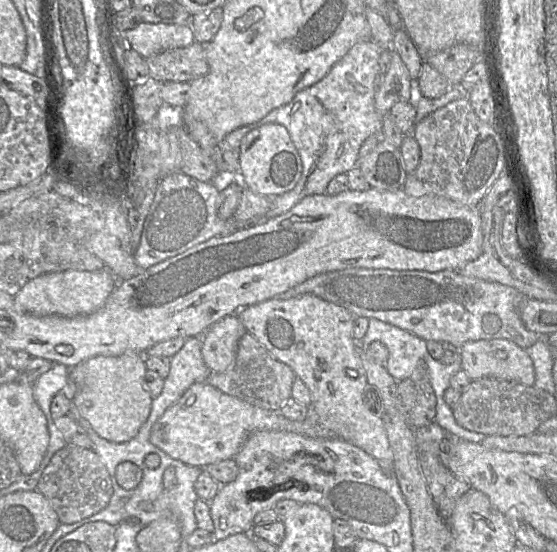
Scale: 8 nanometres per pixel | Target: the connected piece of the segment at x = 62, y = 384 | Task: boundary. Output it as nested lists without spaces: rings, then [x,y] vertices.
[[[53,363],[50,370],[40,375],[33,385],[33,397],[46,420],[51,416],[50,405],[55,395],[67,389],[68,372],[70,368],[59,363]]]

